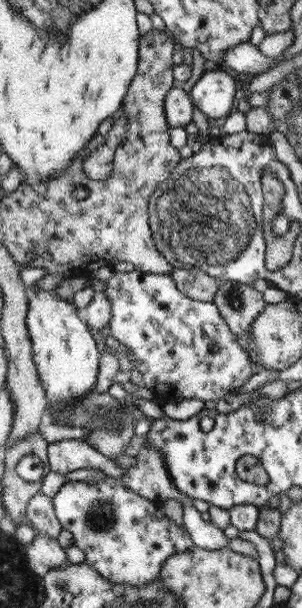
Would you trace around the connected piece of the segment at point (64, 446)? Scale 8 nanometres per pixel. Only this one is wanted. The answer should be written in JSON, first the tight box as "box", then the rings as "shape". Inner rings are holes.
{"box":[46,439,125,479],"shape":[[[64,439],[48,444],[46,470],[68,475],[84,468],[99,469],[108,477],[121,479],[125,469],[113,459],[103,455],[88,442],[78,439]]]}

